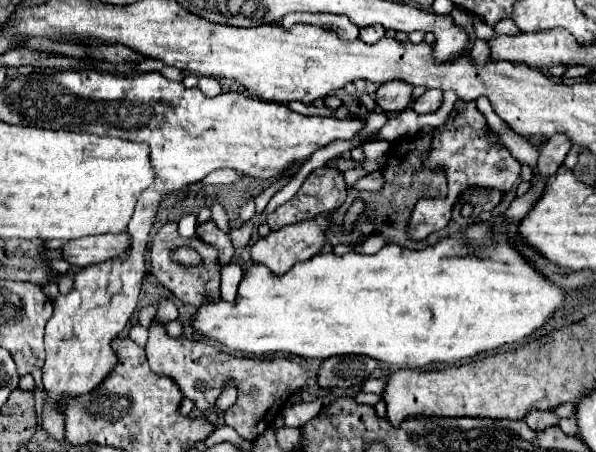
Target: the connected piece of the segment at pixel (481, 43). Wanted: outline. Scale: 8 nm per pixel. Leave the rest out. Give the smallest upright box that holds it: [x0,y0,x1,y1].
[469,40,490,66]

